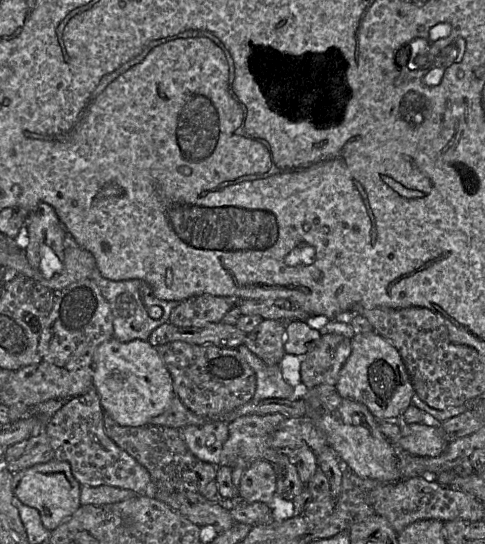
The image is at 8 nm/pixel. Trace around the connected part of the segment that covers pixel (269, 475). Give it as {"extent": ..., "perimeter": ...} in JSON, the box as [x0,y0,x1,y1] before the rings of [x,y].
{"extent":[237,459,275,504],"perimeter":[[[264,459],[254,461],[243,471],[237,488],[240,499],[267,504],[275,493],[272,464]]]}

